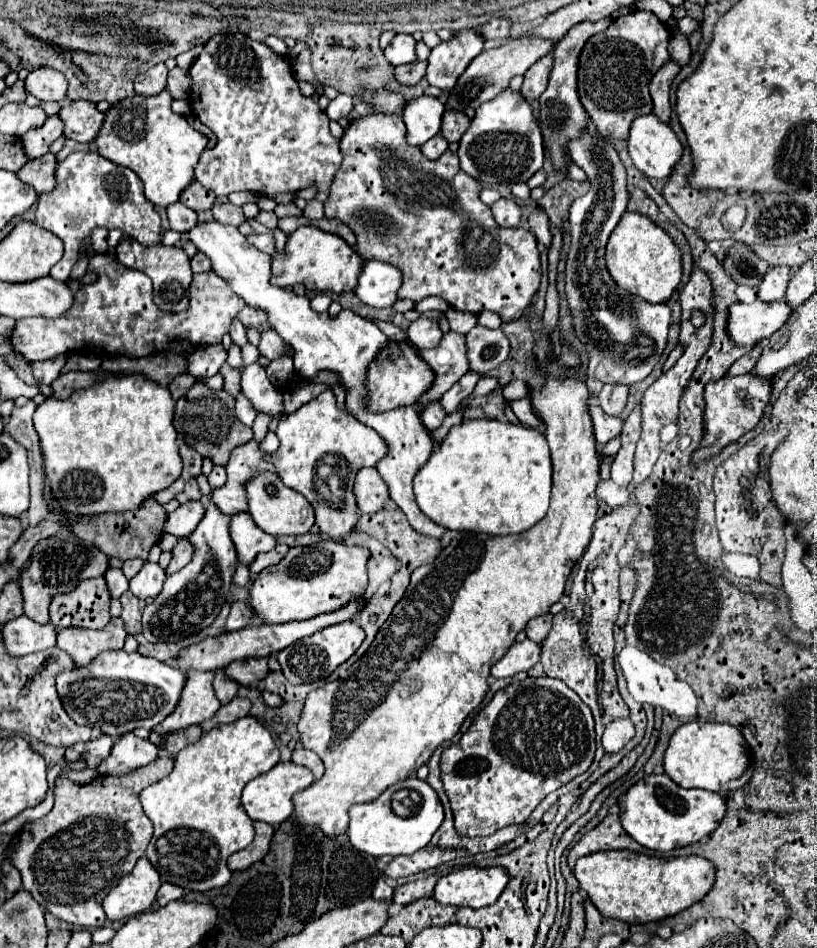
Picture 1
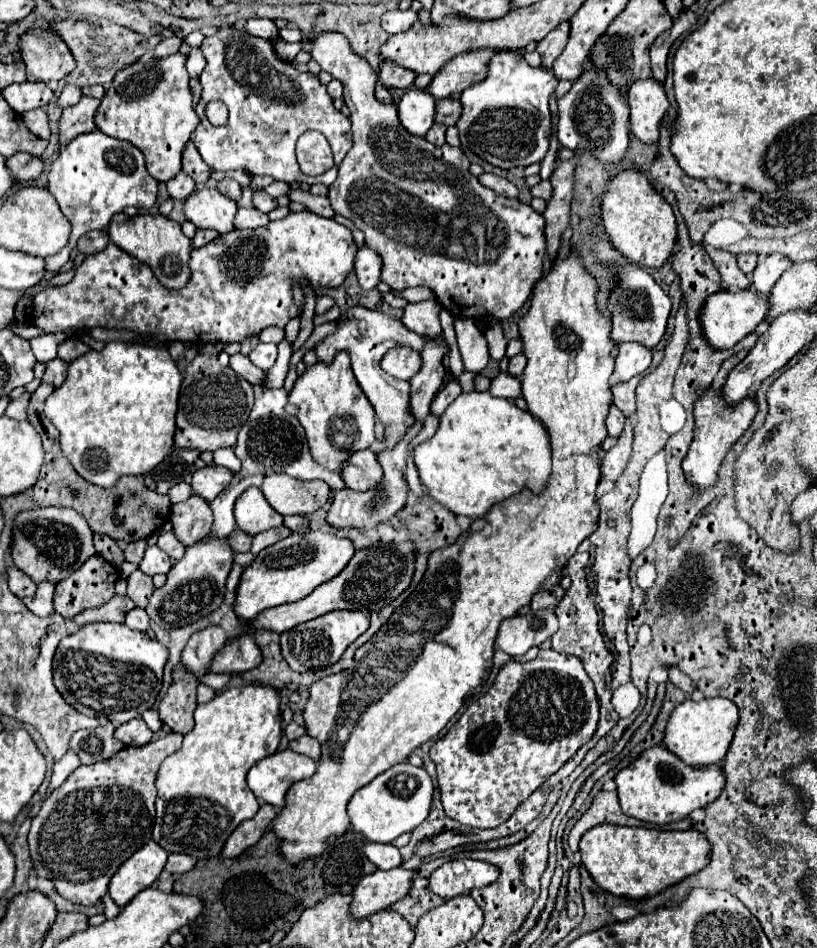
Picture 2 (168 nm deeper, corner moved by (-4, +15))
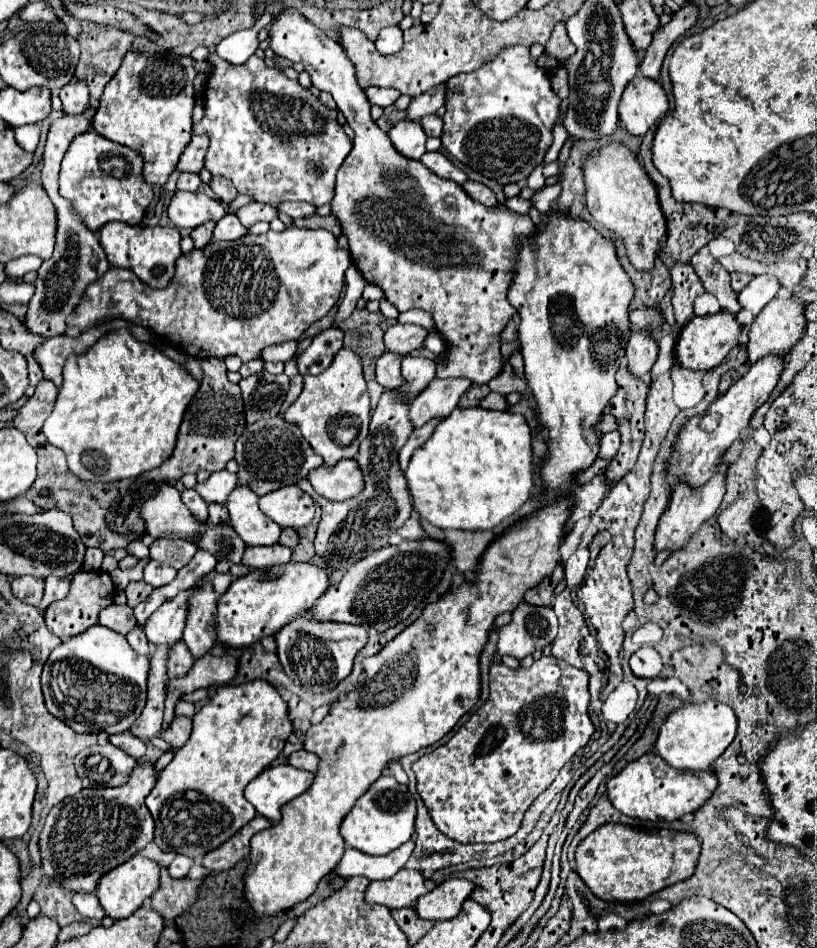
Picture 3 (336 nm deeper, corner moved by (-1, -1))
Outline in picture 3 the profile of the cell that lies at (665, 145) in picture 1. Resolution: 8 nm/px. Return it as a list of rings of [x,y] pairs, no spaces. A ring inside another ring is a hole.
[[[636,76],[626,84],[620,98],[620,122],[634,136],[644,136],[650,126],[654,126],[660,116],[668,112],[668,98],[660,82],[646,76]]]

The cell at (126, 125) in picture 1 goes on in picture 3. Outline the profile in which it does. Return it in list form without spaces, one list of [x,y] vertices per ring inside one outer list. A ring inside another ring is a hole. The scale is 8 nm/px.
[[[126,52],[118,72],[106,84],[92,126],[102,136],[126,144],[144,156],[144,178],[152,186],[164,186],[176,168],[180,154],[192,138],[194,78],[198,70],[190,56],[156,52]]]

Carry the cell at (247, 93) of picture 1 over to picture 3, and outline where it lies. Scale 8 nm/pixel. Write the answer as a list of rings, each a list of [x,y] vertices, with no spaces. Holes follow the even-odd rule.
[[[210,54],[208,60],[214,64],[214,72],[206,84],[206,116],[194,124],[192,130],[194,134],[208,134],[210,138],[210,148],[204,160],[210,174],[230,178],[240,194],[274,208],[292,200],[304,200],[314,206],[328,204],[334,198],[336,172],[352,150],[352,140],[336,122],[334,112],[310,94],[310,90],[302,88],[298,80],[286,78],[282,70],[266,66],[266,62],[258,56],[250,56],[250,60],[240,66],[234,66],[216,54]],[[320,116],[324,122],[322,128],[318,128]],[[318,168],[322,168],[324,174],[318,174]]]

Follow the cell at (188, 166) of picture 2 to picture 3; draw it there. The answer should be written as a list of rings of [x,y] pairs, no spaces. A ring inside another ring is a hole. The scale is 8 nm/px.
[[[192,136],[192,140],[188,142],[186,150],[182,152],[180,156],[180,162],[178,162],[178,170],[180,172],[186,172],[186,170],[192,170],[192,172],[200,172],[200,168],[204,166],[204,156],[206,156],[206,150],[208,150],[208,136]]]

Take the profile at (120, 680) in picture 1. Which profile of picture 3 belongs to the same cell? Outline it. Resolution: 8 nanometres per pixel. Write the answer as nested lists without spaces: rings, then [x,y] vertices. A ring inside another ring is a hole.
[[[96,624],[86,632],[64,640],[46,660],[42,670],[46,708],[76,732],[80,732],[80,722],[96,724],[108,736],[128,732],[146,704],[148,670],[148,658],[138,656],[124,634]]]

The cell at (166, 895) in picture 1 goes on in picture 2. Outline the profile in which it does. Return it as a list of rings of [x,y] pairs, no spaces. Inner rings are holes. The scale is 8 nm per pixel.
[[[169,854],[169,860],[165,864],[165,870],[169,874],[185,874],[195,866],[195,860],[191,856],[181,856],[181,854]]]

